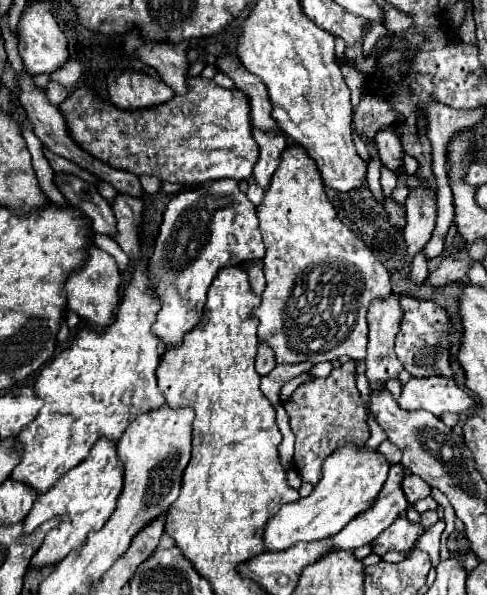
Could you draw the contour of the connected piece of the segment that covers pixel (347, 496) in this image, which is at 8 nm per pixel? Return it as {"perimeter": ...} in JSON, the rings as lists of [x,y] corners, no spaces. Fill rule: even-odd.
{"perimeter":[[[348,443],[340,449],[336,449],[322,467],[322,479],[314,487],[314,491],[298,499],[296,503],[284,505],[266,525],[264,541],[268,551],[282,551],[298,541],[316,541],[332,537],[336,531],[342,531],[354,517],[368,511],[378,493],[382,491],[382,485],[388,477],[390,463],[382,453],[376,449],[370,449],[366,445]]]}

